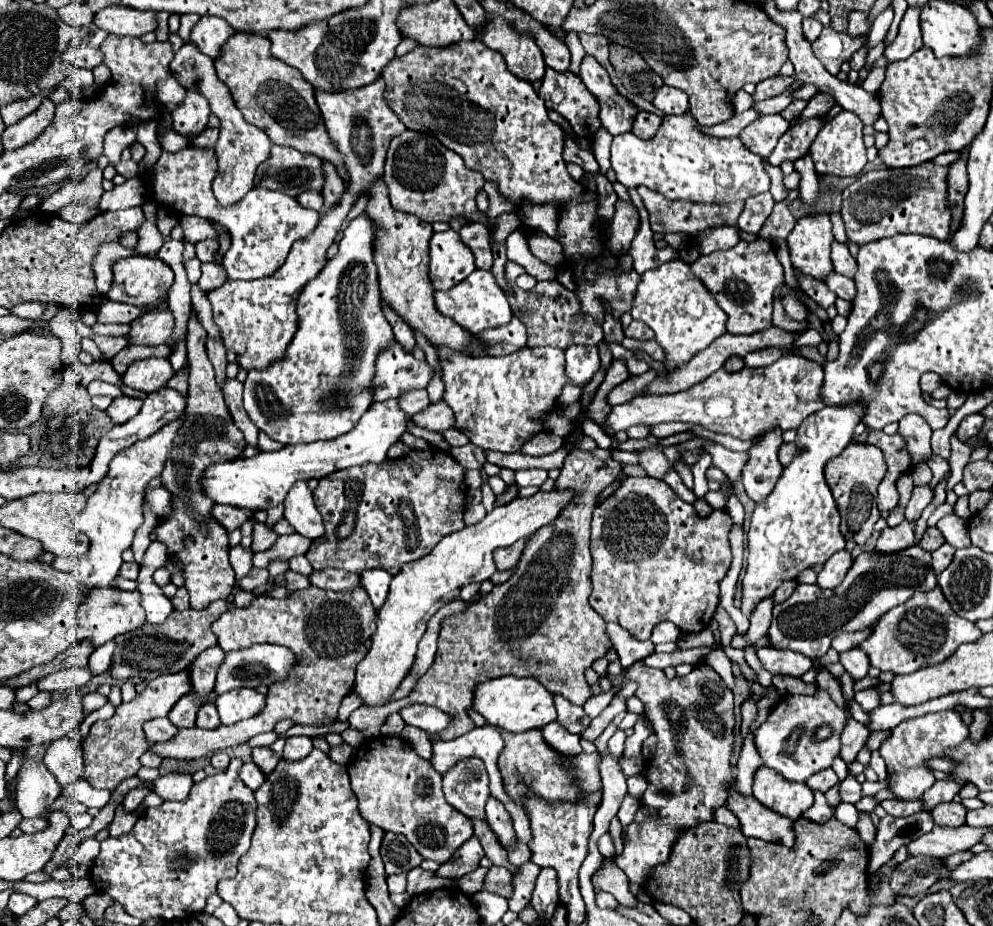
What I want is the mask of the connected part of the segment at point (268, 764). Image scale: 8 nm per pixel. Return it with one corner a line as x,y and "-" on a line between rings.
254,747
252,749
252,761
262,769
264,775
270,775
280,759
272,753
270,747

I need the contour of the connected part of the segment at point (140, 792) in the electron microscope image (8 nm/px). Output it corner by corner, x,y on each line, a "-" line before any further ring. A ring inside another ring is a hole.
138,787
138,789
132,789
126,797
124,797
124,801
122,801
122,807
124,807
124,811
126,813
132,813
132,811
136,811
136,807
144,801
144,797
150,793
150,789
146,789
146,787

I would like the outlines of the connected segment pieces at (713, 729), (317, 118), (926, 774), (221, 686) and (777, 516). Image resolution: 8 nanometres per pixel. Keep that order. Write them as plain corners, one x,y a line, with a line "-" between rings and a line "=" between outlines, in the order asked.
640,661
634,663
628,671
620,673
618,677
610,677
606,675
606,679
610,679
612,685
624,681
636,681
638,683
638,691
636,697
644,701
644,715
648,717
648,721
654,727
656,733
656,755
648,761
646,771
642,773
648,789
642,795
642,803
644,807
650,807
658,813
656,819
650,821
632,821
628,827
624,827
624,851
620,855
614,857
614,863
626,873
626,877
630,879
630,883
642,885
654,871
656,865
666,863
668,855
672,851
672,845
676,843
676,839
680,837
682,831
696,827
704,821
712,821
714,819
714,811
718,807
722,807
728,799
728,789
730,783
734,783
734,771
730,765
732,759
732,747
734,747
734,705
732,705
732,691
724,685
724,681
720,679
720,675
708,667
696,667
692,669
692,673
688,673
686,677
676,677
670,679
664,675
664,671
660,669
650,669
644,667
=
236,33
222,49
220,59
216,61
216,73
218,79
230,89
230,95
244,119
262,129
274,145
294,147
300,153
310,153
332,163
344,185
350,185
350,177
344,167
344,155
336,149
324,127
322,113
314,99
314,89
302,79
302,75
298,75
298,71
272,57
268,39
=
938,711
938,713
928,713
916,719
906,719
898,727
892,729
892,735
882,743
880,753
886,761
886,767
890,771
890,789
898,799
904,801
916,801
922,797
926,789
934,785
934,775
930,769
924,765
926,757
942,757
944,749
958,745
962,739
968,737
968,727
964,725
960,713
956,711
=
252,645
246,649
230,651
230,653
226,653
224,661
218,667
218,675
216,675
216,683
214,683
212,691
216,695
222,695
236,687
272,685
272,683
276,683
276,679
286,679
286,671
290,669
292,661
294,661
294,657
290,655
290,651
286,651
286,647
280,647
280,645
=
826,407
816,411
814,415
810,415
808,419
804,419
796,431
796,455
790,461
790,465
784,467
774,491
760,503
756,503
756,509
752,513
752,523
750,523
750,531
748,531
748,567
746,567
746,577
742,581
742,589
744,589
744,597
742,597
742,613
744,615
752,615
752,611
756,609
756,605
772,595
780,583
784,581
792,581
796,579
796,575
816,563
826,563
836,551
844,549
846,541
844,535
840,533
840,515
838,515
838,507
834,503
834,497
830,493
830,489
826,487
826,479
824,479
824,465
840,455
844,451
844,447
850,443
852,439
852,431
854,427
860,423
858,415
862,415
862,407

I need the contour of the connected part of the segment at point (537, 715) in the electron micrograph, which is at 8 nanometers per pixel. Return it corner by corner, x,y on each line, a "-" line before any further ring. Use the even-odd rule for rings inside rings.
498,677
486,683
480,683
474,693
474,709
486,719
486,723
496,725
504,731
528,731
542,729
546,723
556,721
554,699
536,679
518,679
518,677

